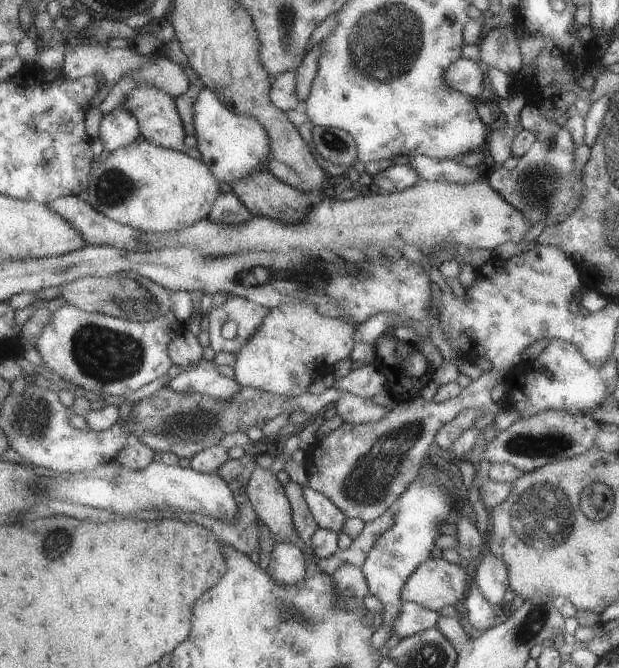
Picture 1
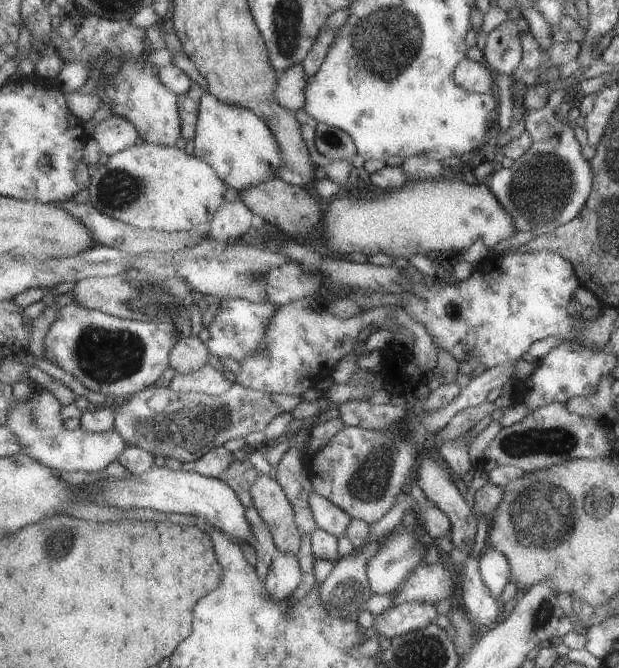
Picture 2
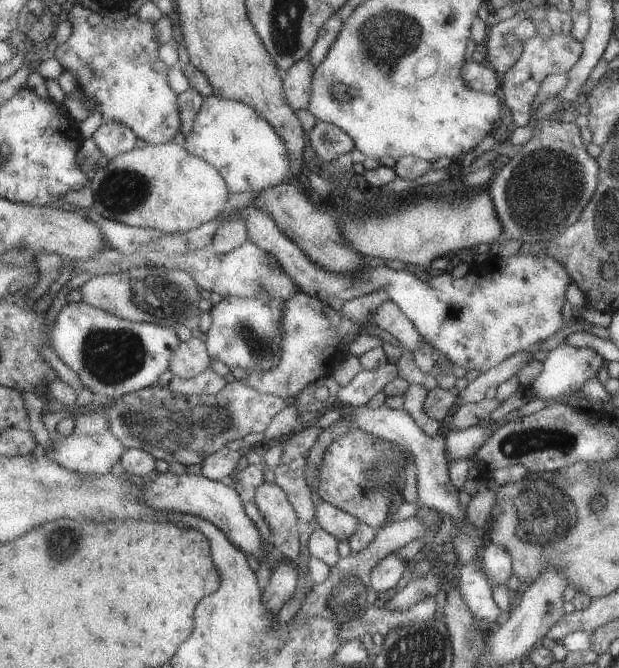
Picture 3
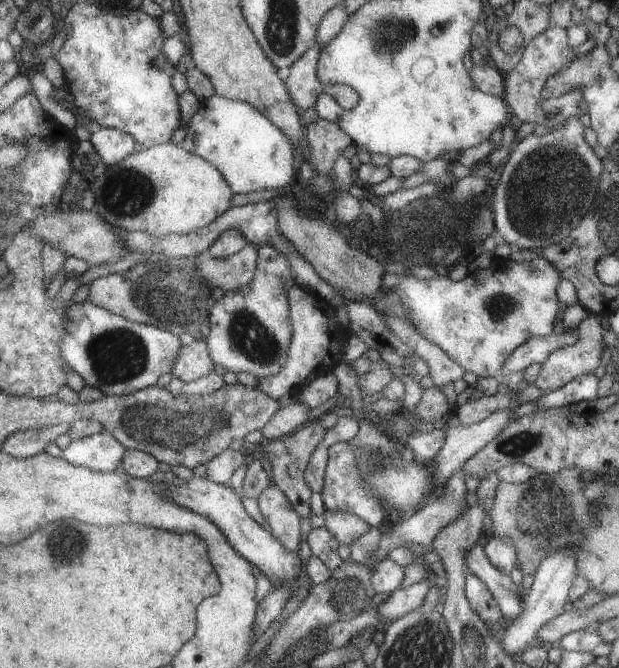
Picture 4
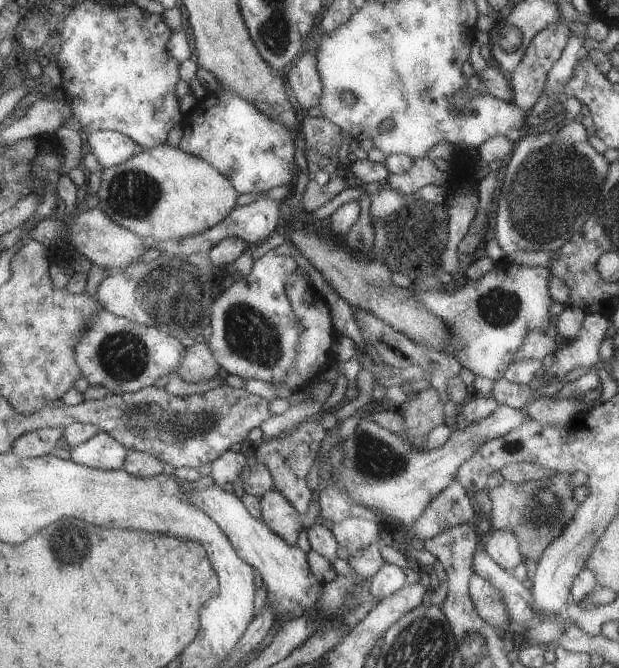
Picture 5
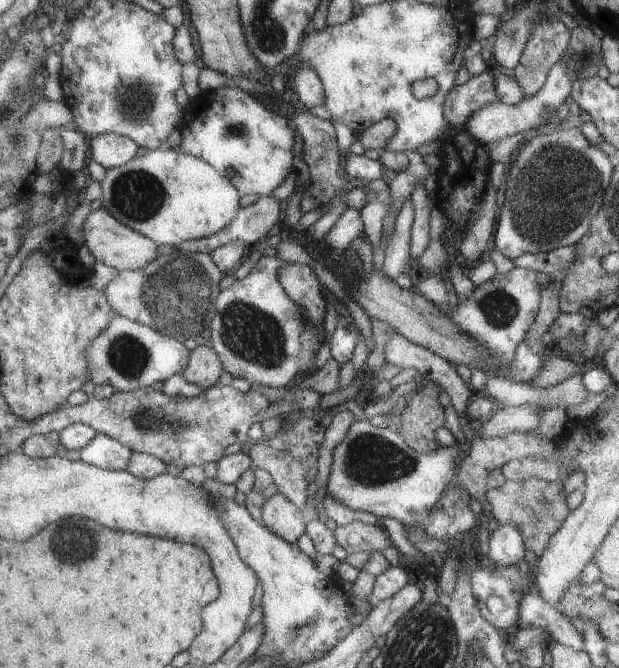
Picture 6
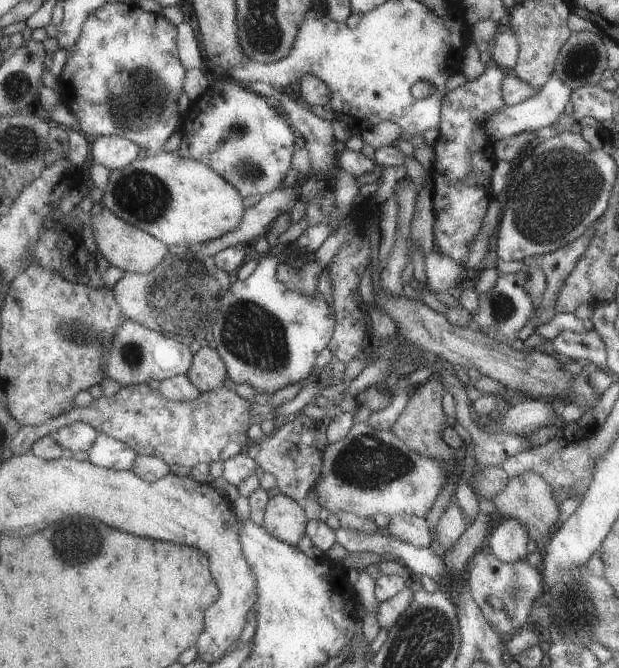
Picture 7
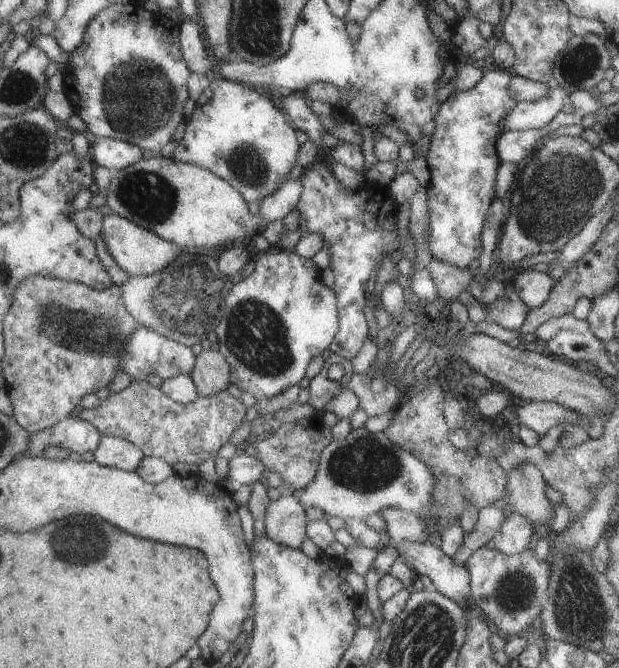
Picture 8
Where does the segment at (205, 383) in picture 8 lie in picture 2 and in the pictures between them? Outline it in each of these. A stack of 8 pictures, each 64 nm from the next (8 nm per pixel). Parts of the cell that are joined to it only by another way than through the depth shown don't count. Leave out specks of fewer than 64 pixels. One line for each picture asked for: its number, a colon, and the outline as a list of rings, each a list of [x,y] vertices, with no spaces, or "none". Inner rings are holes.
2: [[[183,336],[171,354],[171,370],[175,374],[193,374],[209,362],[209,348],[199,336]]]
3: [[[191,336],[189,340],[181,342],[181,346],[175,350],[171,358],[171,374],[183,378],[195,378],[209,370],[211,360],[213,356],[209,354],[207,342]]]
4: [[[195,340],[189,346],[181,346],[181,354],[177,356],[177,362],[173,362],[173,376],[181,378],[185,382],[193,382],[197,378],[205,378],[215,368],[213,356],[209,352],[207,342]]]
5: [[[193,344],[185,350],[185,358],[177,368],[177,376],[183,378],[183,382],[187,384],[197,384],[209,378],[217,378],[219,370],[221,364],[217,364],[217,360],[213,358],[209,344]]]
6: [[[207,344],[191,350],[189,362],[185,370],[181,370],[181,376],[191,384],[201,384],[205,386],[205,390],[209,390],[219,384],[223,370],[225,370],[225,364],[221,364],[217,352]]]
7: [[[199,348],[199,352],[193,358],[193,368],[187,372],[191,382],[201,388],[203,394],[213,392],[221,388],[225,378],[229,376],[229,368],[225,364],[225,358],[213,348]]]

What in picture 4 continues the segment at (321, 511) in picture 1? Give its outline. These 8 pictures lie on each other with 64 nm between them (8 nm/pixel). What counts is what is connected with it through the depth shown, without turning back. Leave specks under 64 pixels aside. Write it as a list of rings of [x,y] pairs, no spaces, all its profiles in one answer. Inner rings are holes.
[[[327,506],[323,508],[321,516],[323,516],[323,522],[325,522],[325,528],[333,536],[337,536],[337,540],[341,544],[347,544],[347,546],[351,546],[353,540],[357,540],[363,532],[367,532],[371,528],[365,520],[361,520],[353,514],[347,514],[347,512],[327,508]]]

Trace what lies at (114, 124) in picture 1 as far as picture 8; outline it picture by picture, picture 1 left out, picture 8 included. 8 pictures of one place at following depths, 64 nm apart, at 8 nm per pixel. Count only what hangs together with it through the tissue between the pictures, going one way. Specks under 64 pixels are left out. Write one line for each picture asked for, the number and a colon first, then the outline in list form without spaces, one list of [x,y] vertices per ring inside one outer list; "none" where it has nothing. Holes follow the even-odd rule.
2: [[[111,114],[97,126],[95,132],[95,140],[101,144],[103,154],[109,158],[113,154],[121,154],[123,150],[129,150],[129,146],[137,146],[139,136],[141,132],[137,130],[137,124],[125,114]]]
3: [[[107,120],[101,128],[95,130],[93,138],[109,160],[133,150],[137,146],[137,140],[139,140],[137,132],[119,120]]]
4: [[[99,126],[99,130],[91,136],[91,142],[107,166],[117,166],[117,162],[129,158],[129,154],[137,148],[137,138],[119,126]]]
5: [[[117,130],[87,132],[87,140],[91,142],[93,152],[97,154],[97,160],[103,168],[121,166],[121,162],[129,162],[129,158],[133,158],[137,152],[137,144],[133,142],[133,138]]]
6: [[[115,132],[95,134],[91,136],[91,154],[103,168],[111,170],[133,162],[133,158],[137,158],[139,154],[139,146],[131,138]]]
7: [[[101,136],[89,146],[89,162],[97,162],[109,170],[121,170],[125,166],[133,166],[141,148],[123,136]]]
8: [[[101,138],[93,148],[93,160],[97,166],[103,168],[111,168],[111,170],[127,170],[129,166],[133,166],[135,162],[143,160],[143,148],[129,144],[129,142],[121,142],[121,140],[113,140],[113,138]]]

